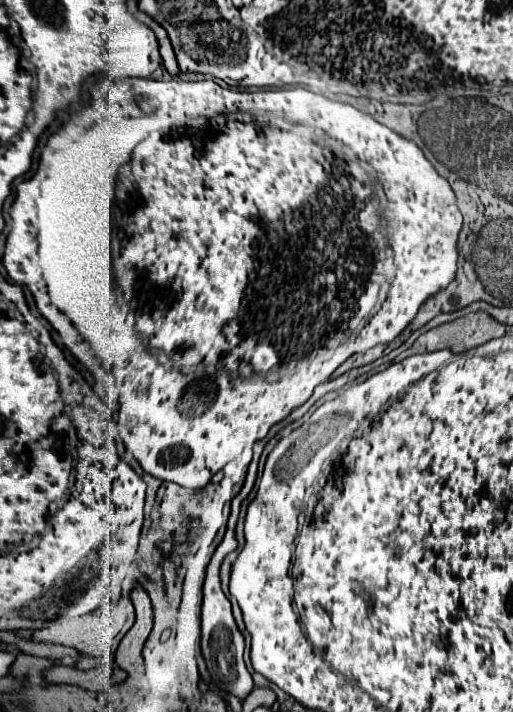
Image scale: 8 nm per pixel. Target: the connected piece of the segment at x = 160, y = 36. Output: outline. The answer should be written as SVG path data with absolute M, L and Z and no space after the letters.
M159 31L157 33L157 41L161 45L161 57L163 57L163 63L165 63L165 69L169 71L169 75L173 79L179 79L179 65L177 65L177 59L175 59L175 53L173 53L173 47L171 47L171 41L167 37L165 31Z

